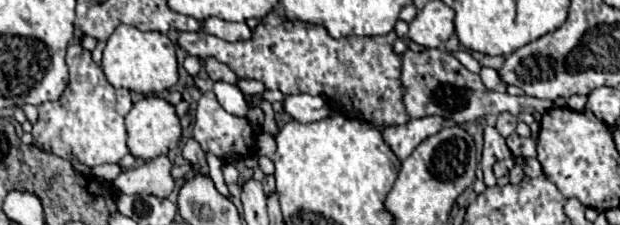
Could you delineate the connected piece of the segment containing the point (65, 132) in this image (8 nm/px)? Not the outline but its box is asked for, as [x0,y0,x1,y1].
[31,44,131,168]

